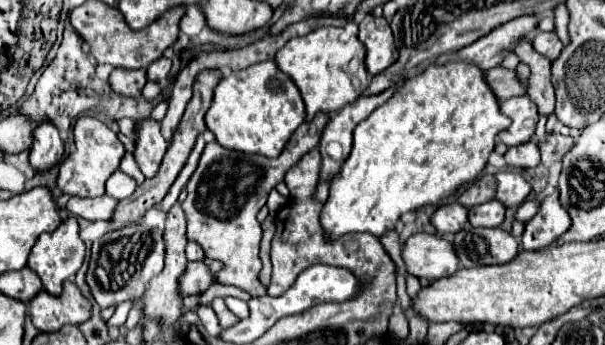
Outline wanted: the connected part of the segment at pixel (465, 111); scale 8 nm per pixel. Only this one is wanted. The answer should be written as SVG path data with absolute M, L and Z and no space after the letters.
M448 61L448 63L442 63L442 65L428 65L420 75L412 75L404 81L404 85L400 89L394 91L394 95L384 103L380 105L374 113L370 113L364 121L360 121L354 129L354 145L352 145L352 151L342 167L342 171L332 179L332 187L330 187L330 197L328 201L324 203L324 209L322 209L322 215L320 215L320 221L326 229L326 233L330 237L340 237L344 233L356 233L356 231L368 231L376 237L380 237L382 233L394 229L396 221L400 219L402 213L408 213L408 211L416 211L418 207L424 207L424 205L434 205L438 203L440 199L452 195L460 185L468 183L468 181L474 181L480 171L484 169L486 161L488 161L488 155L492 153L494 145L496 145L496 135L504 129L510 127L510 119L500 111L500 105L498 105L498 99L494 95L494 91L490 89L490 85L486 83L484 79L484 71L474 63L468 63L468 61Z

